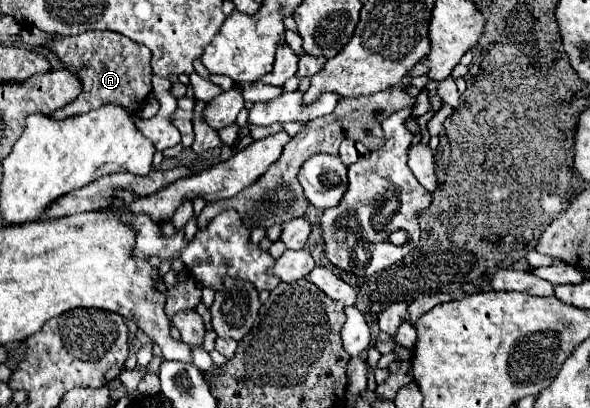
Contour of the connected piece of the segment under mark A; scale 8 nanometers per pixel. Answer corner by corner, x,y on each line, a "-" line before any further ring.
90,32
80,36
66,36
56,42
48,44
50,50
54,50
66,68
74,70
82,80
82,94
68,106
54,112
54,118
66,118
82,112
90,112
96,106
102,106
106,102
114,102
120,106
130,108
132,112
140,112
144,106
146,96
152,90
150,78
150,50
142,44
136,44
134,40
114,34
114,32

